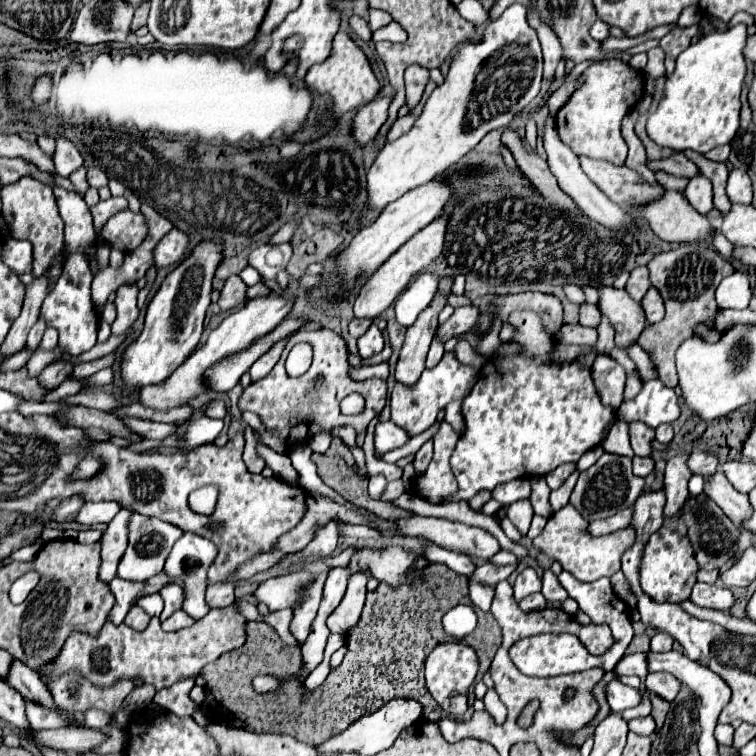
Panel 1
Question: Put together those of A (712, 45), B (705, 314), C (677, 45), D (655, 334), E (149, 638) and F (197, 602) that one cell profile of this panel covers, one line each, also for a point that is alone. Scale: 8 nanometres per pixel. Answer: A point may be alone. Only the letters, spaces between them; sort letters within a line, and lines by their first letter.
A
B D
C
E
F

